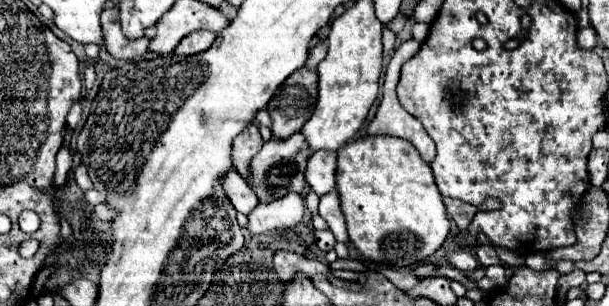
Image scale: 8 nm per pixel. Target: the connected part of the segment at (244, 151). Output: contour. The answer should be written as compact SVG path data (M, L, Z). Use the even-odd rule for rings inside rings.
M250 123L240 137L232 141L232 165L242 177L248 177L248 161L262 149L262 145L262 137L254 123Z

